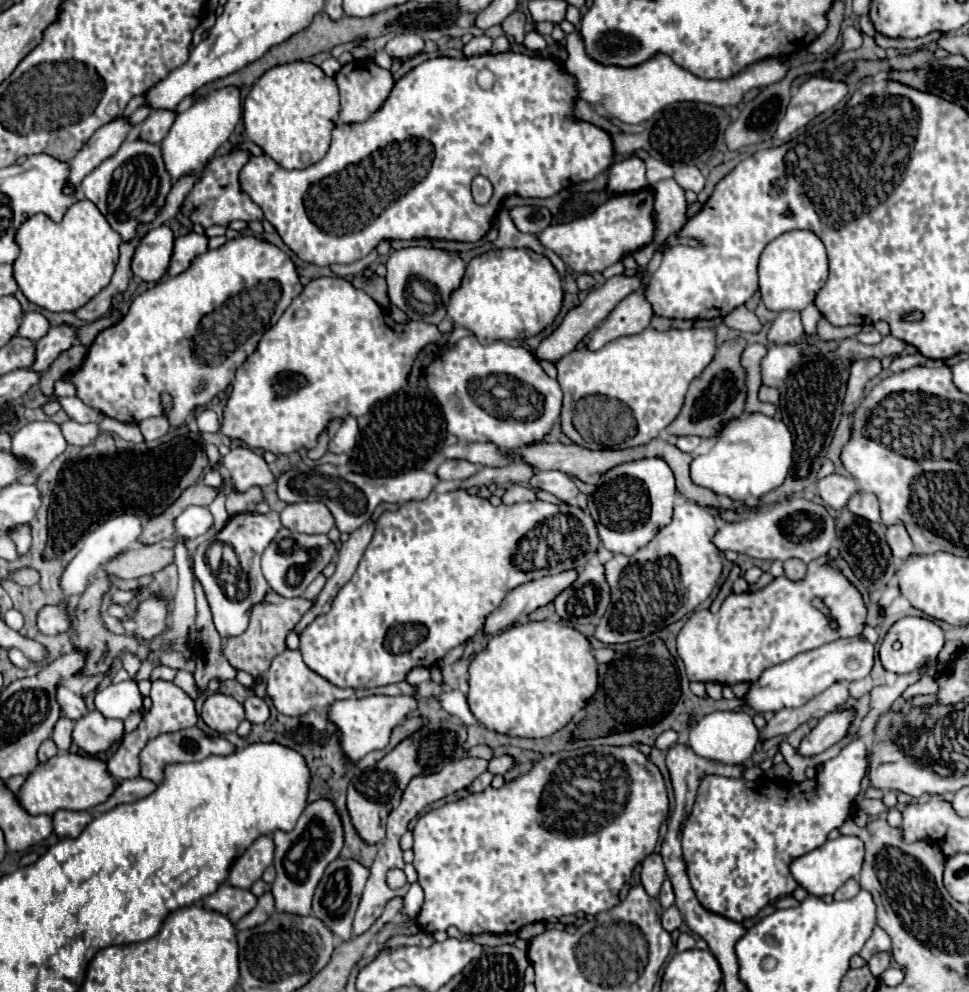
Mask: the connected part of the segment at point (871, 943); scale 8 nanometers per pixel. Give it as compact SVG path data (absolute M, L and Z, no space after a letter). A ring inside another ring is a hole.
M875 928L873 930L873 934L871 934L871 938L865 942L865 946L861 948L861 952L859 952L859 956L863 958L863 960L869 960L875 952L889 952L891 950L891 938L887 936L887 932L883 930L883 928Z

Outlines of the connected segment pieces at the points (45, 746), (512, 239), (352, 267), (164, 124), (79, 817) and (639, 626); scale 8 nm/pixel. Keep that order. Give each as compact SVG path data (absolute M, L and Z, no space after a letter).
M49 738L49 740L45 740L43 744L41 744L41 748L39 748L39 762L47 762L49 758L53 758L57 754L57 748L55 748L55 742Z
M501 212L497 218L499 218L499 238L495 240L495 246L497 246L497 248L529 248L529 250L533 250L533 252L539 252L539 254L547 256L547 258L555 264L555 268L559 270L561 276L565 276L565 266L563 266L563 262L561 262L551 250L547 250L547 248L537 240L535 234L523 234L523 232L519 232L519 230L515 228L515 224L511 222L511 218L509 218L507 212Z
M373 250L371 254L367 254L365 258L357 260L357 262L351 262L351 264L331 264L331 270L333 270L335 276L345 278L345 276L351 276L351 274L357 274L357 272L365 270L365 268L367 268L375 258L377 258L377 252Z
M153 110L141 124L139 136L153 144L161 144L163 136L167 136L167 128L171 128L171 124L175 122L175 116L177 116L175 110Z
M59 810L53 814L53 830L57 836L79 836L83 828L93 820L93 814L89 810L85 812L71 812L71 810Z
M695 504L675 506L673 522L633 556L615 554L607 564L607 582L611 586L611 606L595 628L603 644L619 644L645 638L693 612L715 588L721 576L721 552L711 544L717 532L713 514Z

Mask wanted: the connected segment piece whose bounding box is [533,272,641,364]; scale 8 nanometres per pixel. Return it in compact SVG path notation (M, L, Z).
M637 272L637 276L633 276L633 278L613 276L613 278L609 278L601 288L591 290L579 306L575 306L575 308L571 308L571 310L567 312L567 316L563 318L563 322L559 324L559 328L557 328L553 334L549 334L549 336L539 344L539 348L533 352L535 358L537 358L539 362L541 362L541 360L549 360L549 362L555 364L555 362L561 360L565 354L573 352L573 350L577 348L577 344L579 344L597 324L601 324L601 322L609 316L609 312L611 312L627 294L631 294L633 290L639 288L639 284L641 284L639 280L641 280L641 274L639 274L639 272Z

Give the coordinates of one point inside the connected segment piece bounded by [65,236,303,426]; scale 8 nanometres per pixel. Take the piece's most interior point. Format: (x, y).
(187, 335)

